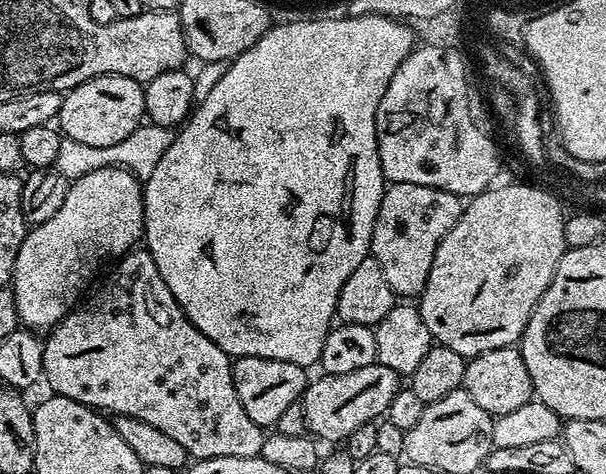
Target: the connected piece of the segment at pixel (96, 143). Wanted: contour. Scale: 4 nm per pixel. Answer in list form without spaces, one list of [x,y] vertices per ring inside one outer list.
[[[124,75],[93,77],[63,96],[56,118],[57,128],[79,143],[88,143],[91,147],[112,147],[128,139],[128,135],[143,124],[146,115],[145,94],[143,82],[133,81]]]

